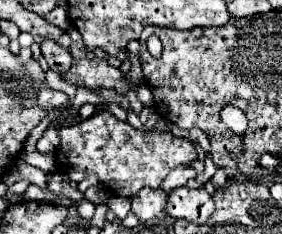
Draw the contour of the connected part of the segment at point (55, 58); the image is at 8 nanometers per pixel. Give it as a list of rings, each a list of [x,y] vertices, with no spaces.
[[[43,39],[41,43],[41,53],[43,57],[47,59],[49,67],[57,73],[67,73],[73,65],[73,57],[69,53],[69,49],[61,47],[57,41],[51,41],[51,39]]]

